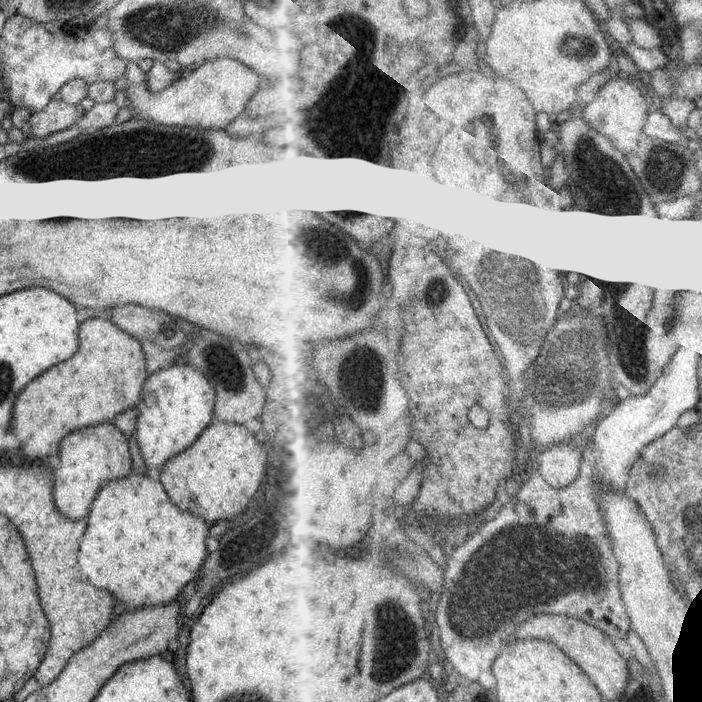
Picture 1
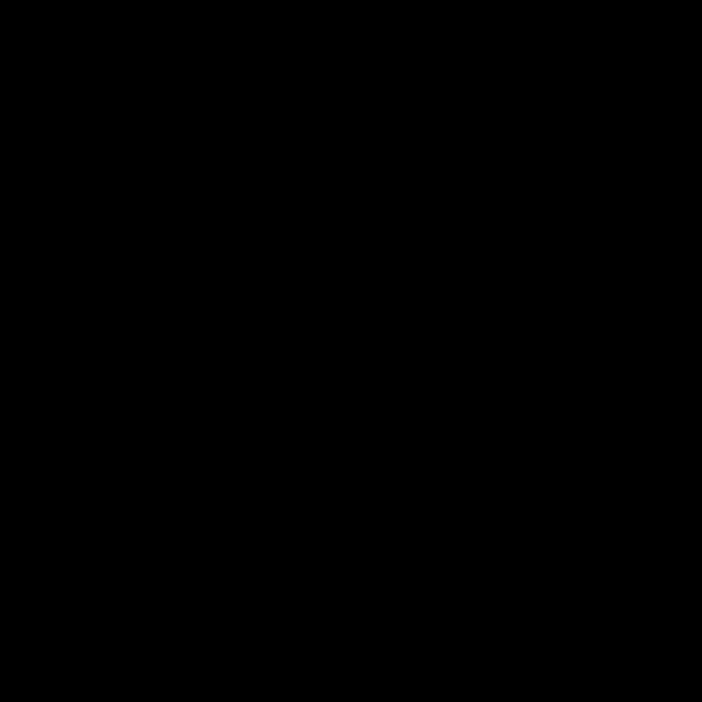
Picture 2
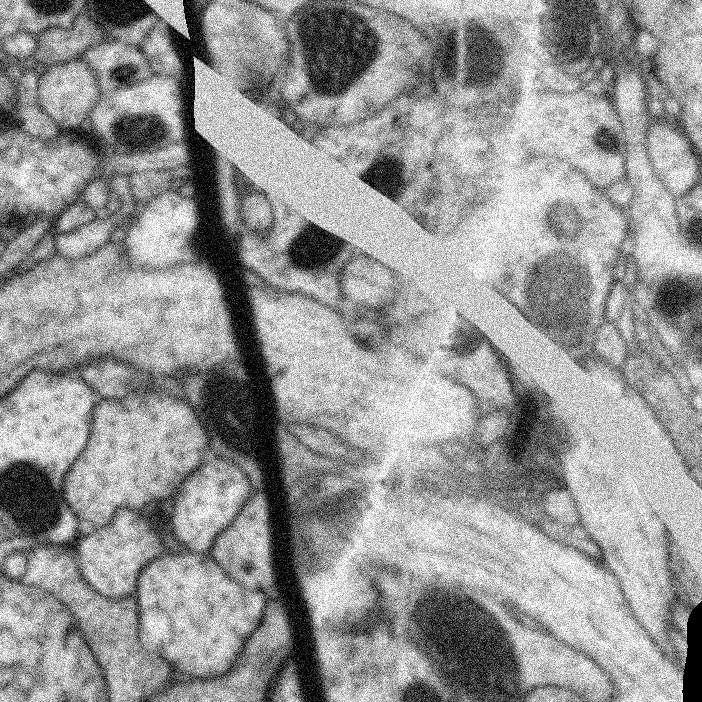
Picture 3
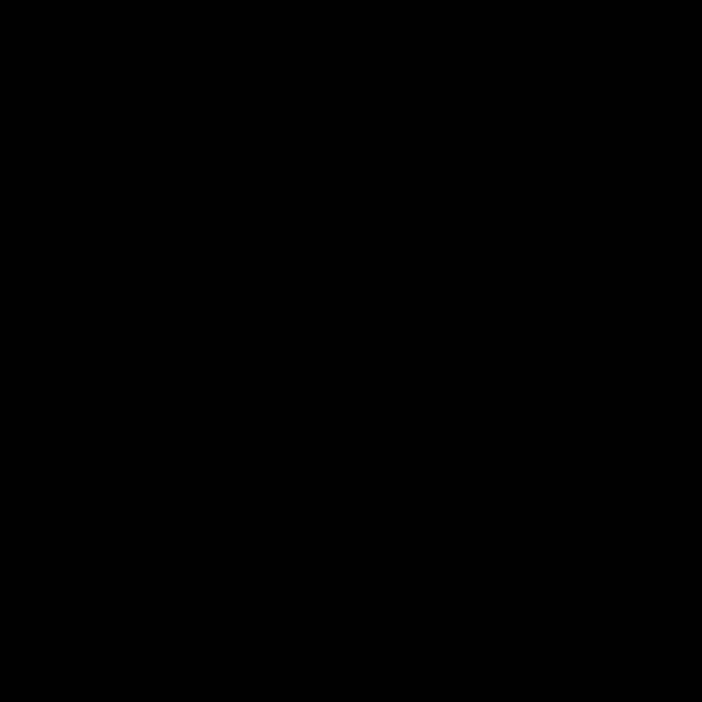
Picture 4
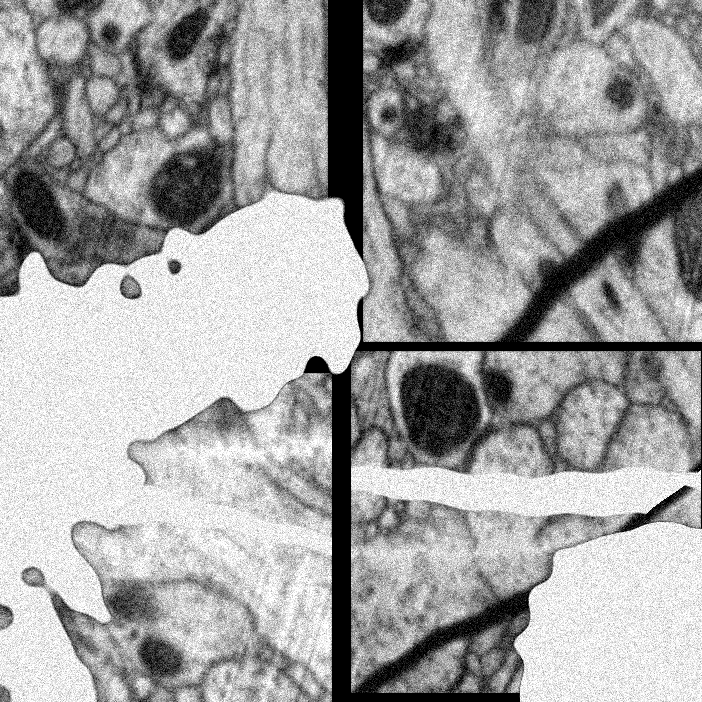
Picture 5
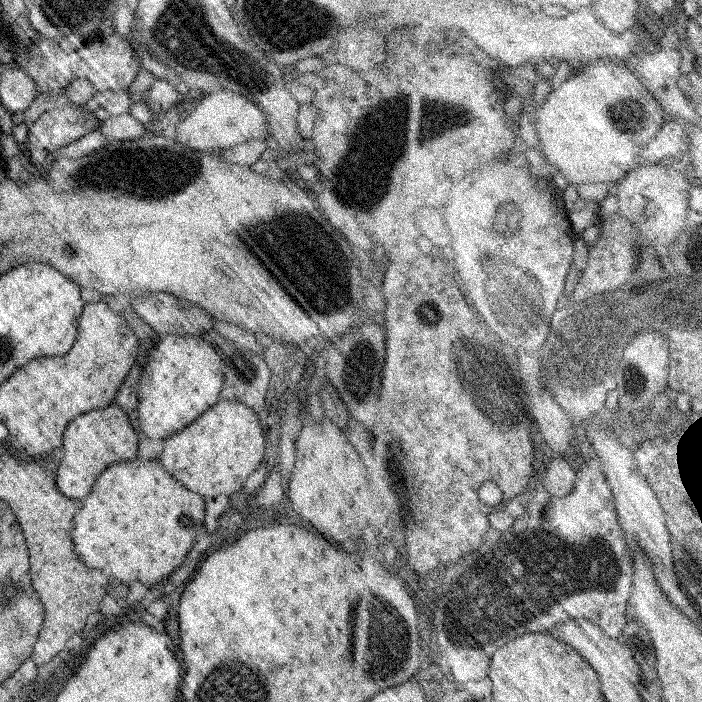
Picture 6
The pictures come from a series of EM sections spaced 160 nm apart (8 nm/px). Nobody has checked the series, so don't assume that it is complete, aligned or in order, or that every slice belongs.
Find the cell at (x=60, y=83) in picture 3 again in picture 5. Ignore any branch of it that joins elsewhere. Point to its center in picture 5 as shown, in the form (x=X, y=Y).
(x=61, y=40)

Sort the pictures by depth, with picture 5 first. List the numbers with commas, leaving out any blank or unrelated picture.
5, 3, 1, 6

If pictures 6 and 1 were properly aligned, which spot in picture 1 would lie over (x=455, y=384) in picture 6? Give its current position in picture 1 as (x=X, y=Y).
(x=457, y=376)

